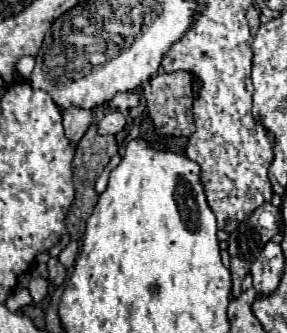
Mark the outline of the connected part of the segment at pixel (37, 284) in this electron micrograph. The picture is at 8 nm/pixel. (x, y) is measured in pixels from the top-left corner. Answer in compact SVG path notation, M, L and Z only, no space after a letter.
M31 277L31 281L29 281L27 289L29 289L29 293L31 293L33 301L35 301L35 303L39 303L39 301L47 295L49 281L47 281L47 279L43 279L43 277Z

